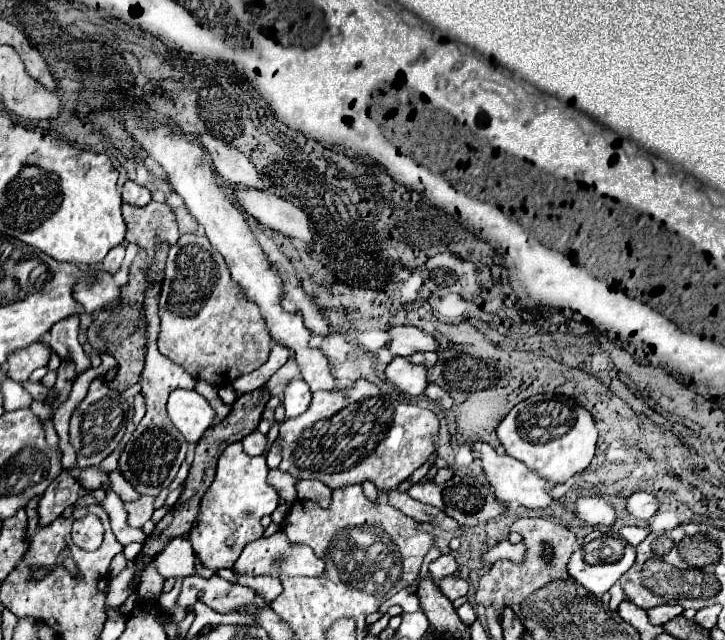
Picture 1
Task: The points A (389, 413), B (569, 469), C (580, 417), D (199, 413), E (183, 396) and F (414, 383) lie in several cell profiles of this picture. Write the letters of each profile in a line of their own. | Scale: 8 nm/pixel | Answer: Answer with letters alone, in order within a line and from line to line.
A
B C
D E
F

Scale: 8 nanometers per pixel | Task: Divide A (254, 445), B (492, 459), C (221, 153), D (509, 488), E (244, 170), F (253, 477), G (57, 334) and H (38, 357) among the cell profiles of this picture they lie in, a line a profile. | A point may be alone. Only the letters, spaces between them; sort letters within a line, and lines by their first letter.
A
B D
C E
F
G
H

